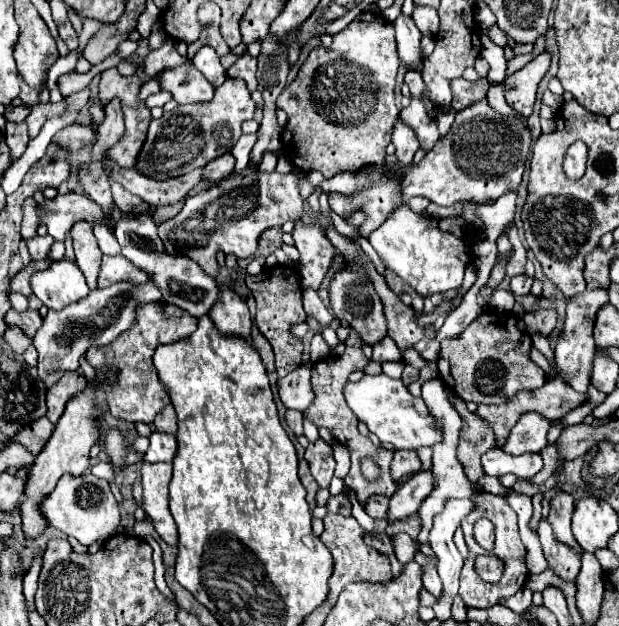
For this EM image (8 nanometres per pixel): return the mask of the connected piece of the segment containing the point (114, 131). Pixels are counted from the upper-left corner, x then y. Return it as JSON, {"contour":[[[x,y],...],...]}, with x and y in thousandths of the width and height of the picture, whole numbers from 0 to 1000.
{"contour":[[[183,157],[173,169],[166,169],[170,176],[170,192],[160,201],[160,217],[157,227],[149,233],[149,259],[162,259],[166,240],[179,236],[199,214],[199,182],[195,182],[195,163],[192,157]]]}

